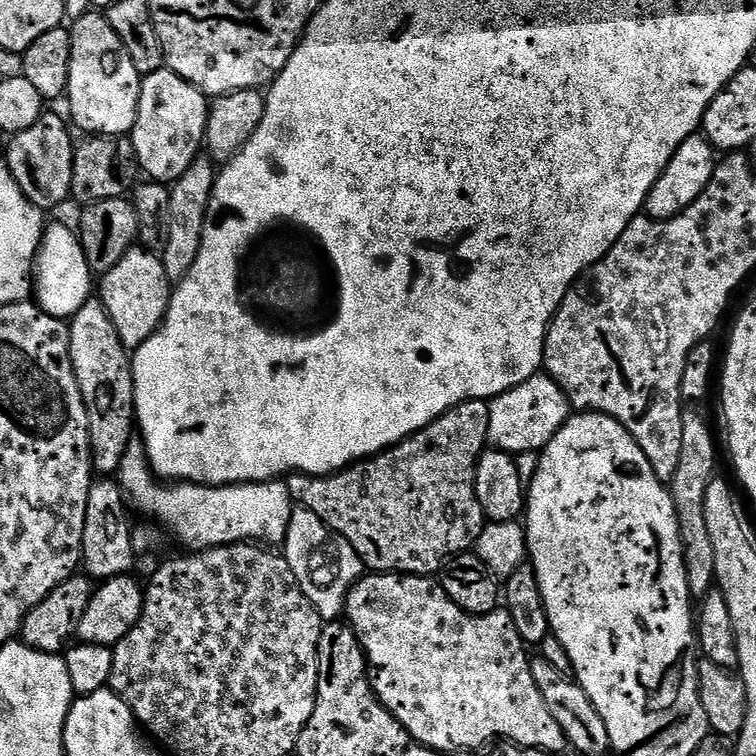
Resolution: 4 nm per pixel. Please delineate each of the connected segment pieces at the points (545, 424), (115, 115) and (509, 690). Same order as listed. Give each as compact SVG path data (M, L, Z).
M537 374L502 395L492 397L488 405L488 438L502 452L539 453L568 421L569 415L570 405L561 388L551 376Z
M90 10L82 18L71 25L72 49L70 50L70 82L66 93L68 112L71 123L81 128L81 133L93 136L128 136L131 133L138 114L138 98L140 97L141 76L134 70L134 62L130 62L130 54L126 54L126 46L122 46L122 38L114 34L107 15Z
M365 574L348 589L346 599L342 605L343 615L346 623L352 629L360 648L364 652L364 659L367 661L367 673L372 681L372 692L376 699L386 706L386 710L399 722L404 729L413 736L419 744L425 744L427 748L437 748L441 754L448 754L455 748L476 748L495 736L504 742L511 742L521 748L537 748L546 754L565 751L568 748L568 740L562 734L558 722L550 718L550 710L546 710L546 702L542 702L542 694L538 694L538 686L534 682L532 663L529 649L526 647L523 638L514 630L514 618L503 610L488 612L485 616L469 616L468 613L454 602L440 589L439 583L428 576L413 576L411 574Z

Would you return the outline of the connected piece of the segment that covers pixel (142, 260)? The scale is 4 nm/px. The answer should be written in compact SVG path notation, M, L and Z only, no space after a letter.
M133 246L120 259L118 266L103 273L99 277L100 292L98 298L106 306L106 314L110 314L110 322L122 338L122 346L135 350L160 329L164 315L168 309L168 300L164 296L164 284L168 275L164 269L164 261L155 251L143 246Z

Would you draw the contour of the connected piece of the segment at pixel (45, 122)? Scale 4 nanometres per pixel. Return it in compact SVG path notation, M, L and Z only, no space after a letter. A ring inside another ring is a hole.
M40 116L38 122L30 126L30 130L22 130L7 141L9 144L6 159L10 166L10 174L14 176L14 182L18 182L22 194L26 194L28 201L41 210L56 208L72 195L76 150L74 139L72 140L71 134L68 133L69 121L61 116Z

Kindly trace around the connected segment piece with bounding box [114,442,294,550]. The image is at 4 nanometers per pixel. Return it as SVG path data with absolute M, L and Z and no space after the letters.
M140 442L126 446L114 479L124 493L125 501L133 509L136 507L142 515L157 520L152 522L161 529L169 528L188 550L217 548L223 544L241 542L279 545L288 529L294 507L287 483L280 478L264 480L260 484L224 484L220 488L211 488L209 484L161 482L148 464L148 456Z

